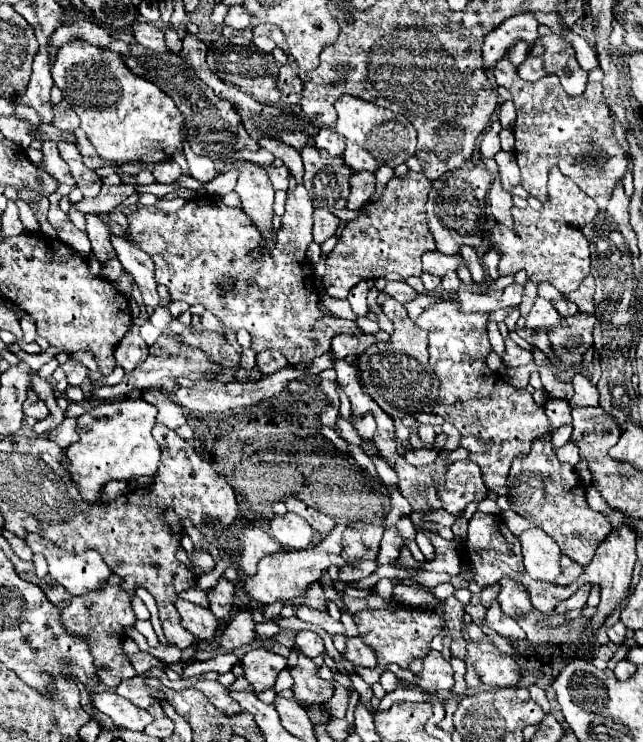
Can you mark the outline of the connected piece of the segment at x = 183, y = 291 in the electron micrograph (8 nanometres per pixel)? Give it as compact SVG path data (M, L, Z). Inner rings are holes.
M296 186L287 193L286 211L278 230L278 242L272 248L272 256L262 254L260 234L242 208L224 206L220 196L198 196L188 200L178 212L164 214L162 210L136 210L128 216L130 240L138 244L156 264L156 282L168 286L172 301L202 304L214 316L218 316L234 332L244 328L252 336L252 350L262 352L268 348L280 350L290 364L312 364L316 356L330 350L330 340L336 334L362 334L356 322L338 316L328 316L318 306L316 288L312 284L312 266L306 260L306 248L312 240L312 198L304 186Z

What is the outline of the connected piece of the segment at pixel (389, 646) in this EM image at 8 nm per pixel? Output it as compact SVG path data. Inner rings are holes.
M454 596L444 601L444 618L438 614L424 614L416 610L404 610L402 606L392 608L392 610L362 610L354 614L354 622L360 630L360 636L368 646L372 646L378 654L378 664L386 666L390 662L400 664L402 668L408 666L410 658L424 658L430 652L430 642L434 636L442 632L442 626L450 626L448 620L450 616L465 615L465 605Z

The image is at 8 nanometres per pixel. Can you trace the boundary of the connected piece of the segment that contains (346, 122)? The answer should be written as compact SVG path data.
M340 96L334 104L338 112L336 120L336 132L346 136L346 150L344 160L348 166L358 170L370 170L376 172L380 166L398 166L406 162L406 158L414 156L416 152L416 130L408 122L406 116L396 114L392 110L380 108L372 102L366 102L362 98L354 96Z

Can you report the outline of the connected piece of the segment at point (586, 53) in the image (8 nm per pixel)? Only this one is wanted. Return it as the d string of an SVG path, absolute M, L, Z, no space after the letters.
M566 30L564 34L571 41L571 45L575 50L576 59L584 70L590 71L599 66L596 52L590 48L583 37L573 35L576 33L571 30Z

